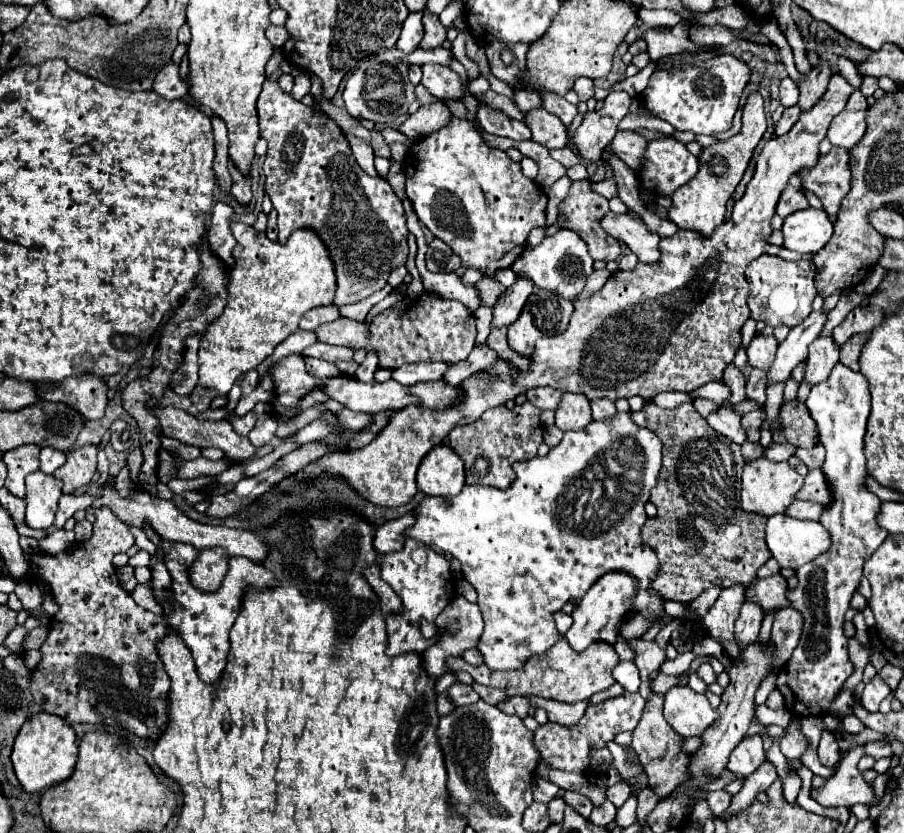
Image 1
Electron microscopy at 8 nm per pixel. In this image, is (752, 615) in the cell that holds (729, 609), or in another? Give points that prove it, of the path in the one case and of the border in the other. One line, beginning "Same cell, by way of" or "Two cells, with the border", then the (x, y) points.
Two cells, with the border (736, 642), (735, 625), (737, 619), (739, 618), (741, 607), (744, 605), (745, 602)

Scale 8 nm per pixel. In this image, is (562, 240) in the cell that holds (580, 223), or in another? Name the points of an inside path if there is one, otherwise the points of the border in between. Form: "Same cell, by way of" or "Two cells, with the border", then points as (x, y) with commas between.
Two cells, with the border (561, 230), (568, 229), (577, 233), (588, 245), (589, 255), (594, 260)

